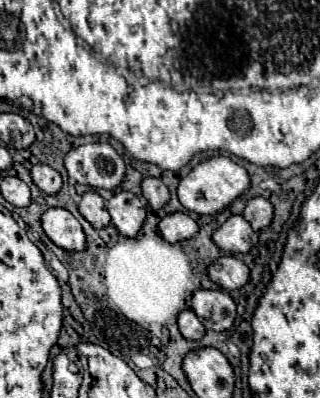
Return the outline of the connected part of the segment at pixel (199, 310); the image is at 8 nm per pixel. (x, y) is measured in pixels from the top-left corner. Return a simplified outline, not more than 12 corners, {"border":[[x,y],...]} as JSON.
{"border":[[197,290],[193,312],[207,330],[229,330],[237,306],[225,290]]}

